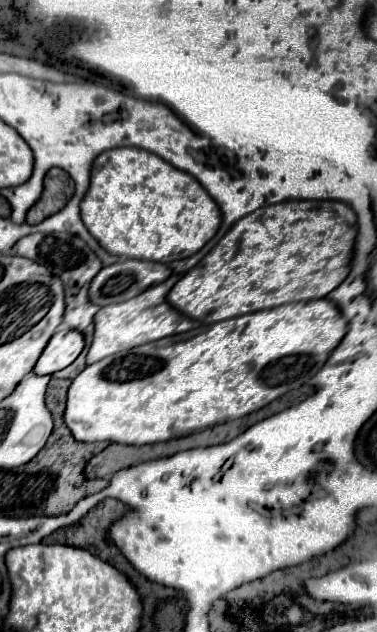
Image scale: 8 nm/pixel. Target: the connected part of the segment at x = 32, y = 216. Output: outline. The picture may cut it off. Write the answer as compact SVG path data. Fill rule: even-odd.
M52 167L44 177L42 197L26 213L26 223L36 225L44 221L50 213L56 213L58 209L62 209L64 203L68 203L68 197L72 197L72 193L74 193L74 183L70 175L64 173L64 169Z

